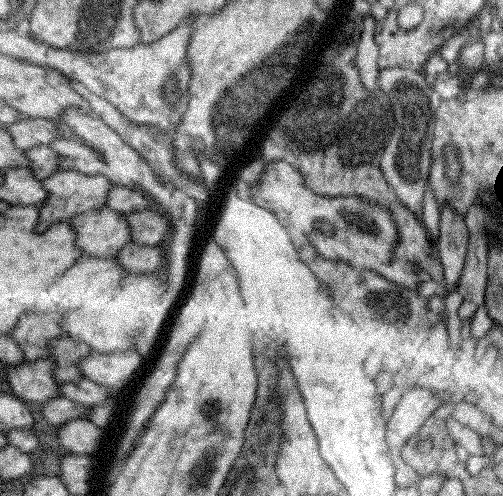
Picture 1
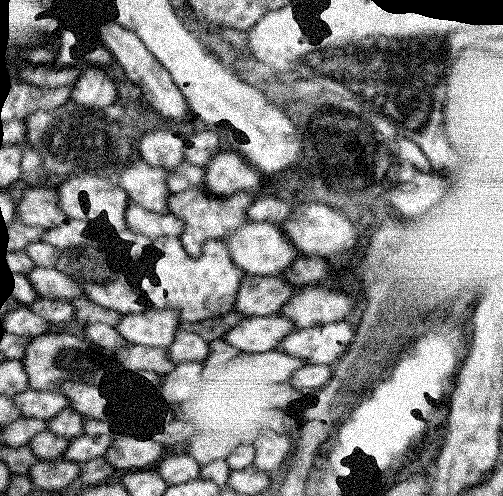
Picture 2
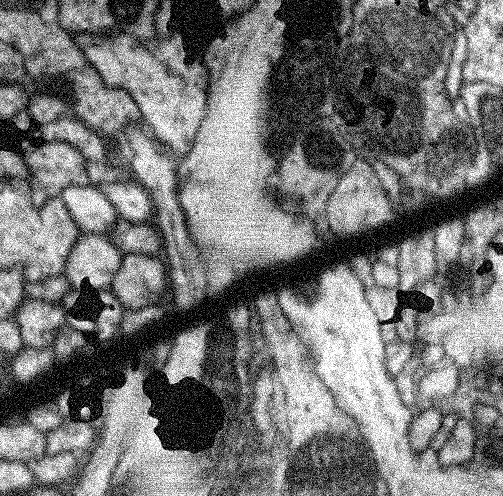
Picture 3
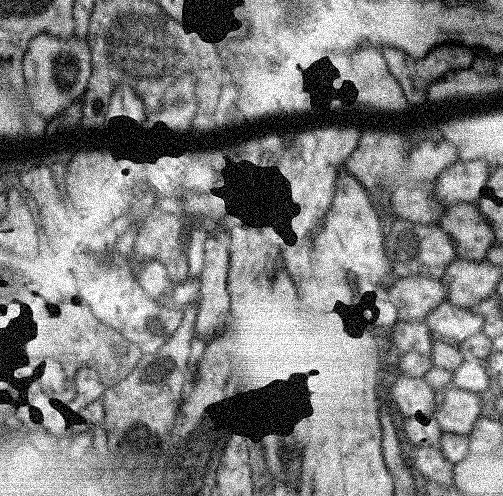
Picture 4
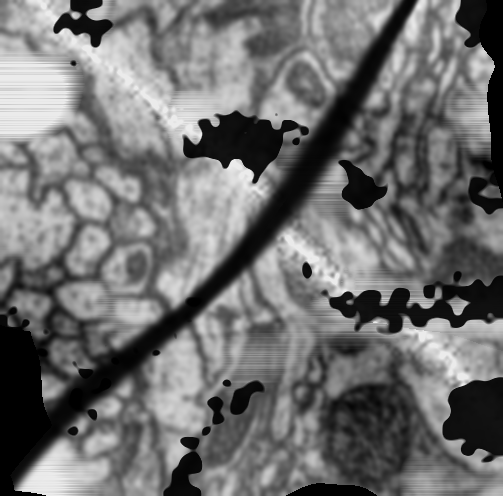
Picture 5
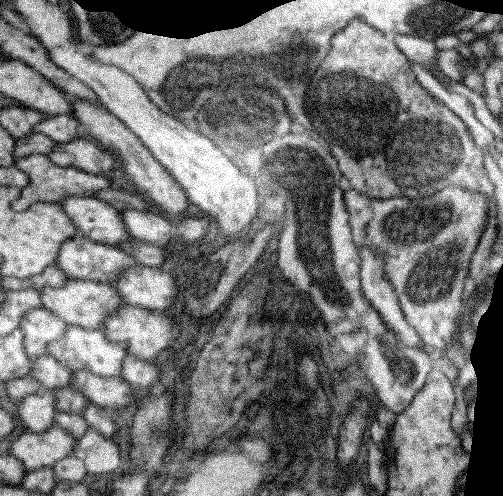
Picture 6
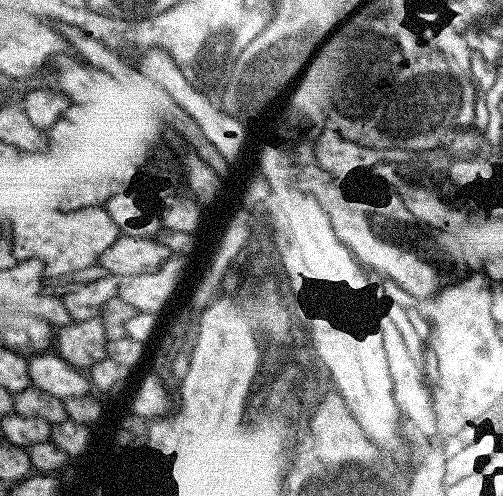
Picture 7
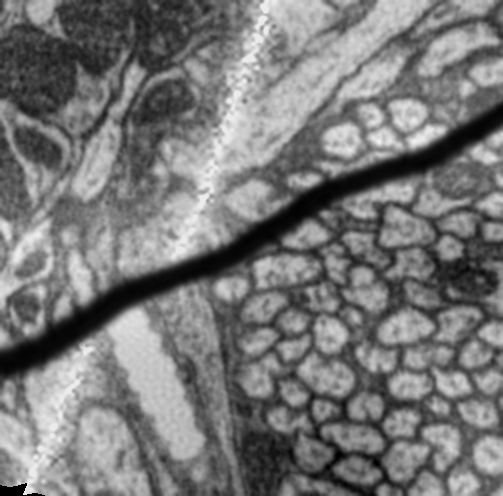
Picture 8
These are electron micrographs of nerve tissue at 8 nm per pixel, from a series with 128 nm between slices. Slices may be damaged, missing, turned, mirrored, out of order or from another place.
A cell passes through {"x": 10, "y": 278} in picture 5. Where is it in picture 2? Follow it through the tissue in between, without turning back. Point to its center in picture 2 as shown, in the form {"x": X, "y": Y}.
{"x": 155, "y": 329}

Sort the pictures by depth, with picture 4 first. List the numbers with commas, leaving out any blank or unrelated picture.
4, 5, 3, 1, 7, 6, 8, 2

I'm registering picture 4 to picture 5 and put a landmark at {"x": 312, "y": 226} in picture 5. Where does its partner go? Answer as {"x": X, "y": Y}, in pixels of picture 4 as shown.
{"x": 122, "y": 288}

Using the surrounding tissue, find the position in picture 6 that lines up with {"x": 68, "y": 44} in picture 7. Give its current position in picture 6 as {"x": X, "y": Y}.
{"x": 35, "y": 67}

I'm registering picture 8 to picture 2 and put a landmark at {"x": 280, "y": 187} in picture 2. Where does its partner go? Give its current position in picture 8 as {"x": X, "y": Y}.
{"x": 266, "y": 159}

